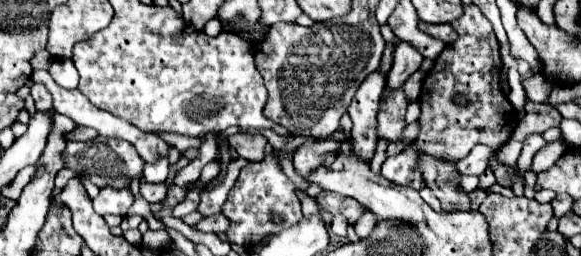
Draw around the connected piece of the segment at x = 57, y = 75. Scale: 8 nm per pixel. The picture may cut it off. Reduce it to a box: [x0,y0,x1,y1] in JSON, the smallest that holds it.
[48,59,78,89]

